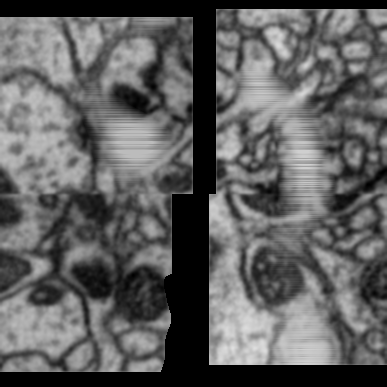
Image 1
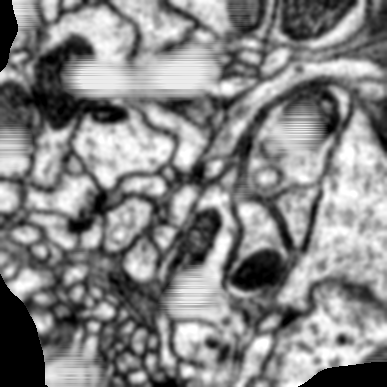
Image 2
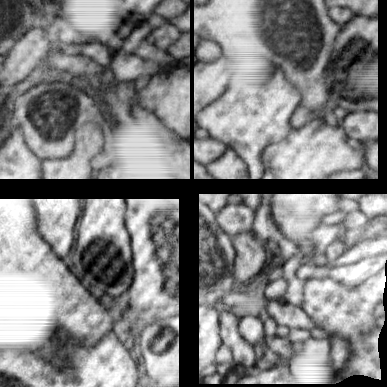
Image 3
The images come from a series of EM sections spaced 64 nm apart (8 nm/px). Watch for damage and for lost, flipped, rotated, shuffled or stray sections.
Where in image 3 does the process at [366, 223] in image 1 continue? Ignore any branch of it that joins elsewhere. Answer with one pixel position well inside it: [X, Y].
[175, 7]

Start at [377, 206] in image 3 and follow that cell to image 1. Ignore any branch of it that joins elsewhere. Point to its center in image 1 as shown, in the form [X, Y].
[351, 49]

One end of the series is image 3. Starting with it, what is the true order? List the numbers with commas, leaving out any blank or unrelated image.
3, 2, 1

